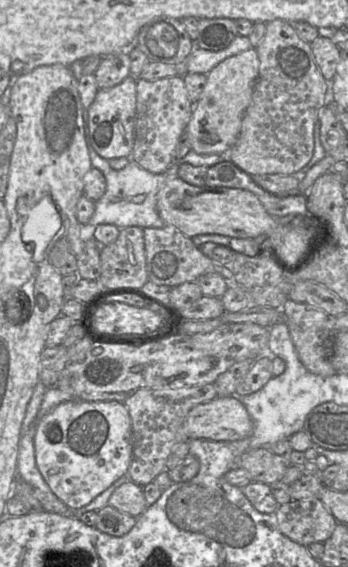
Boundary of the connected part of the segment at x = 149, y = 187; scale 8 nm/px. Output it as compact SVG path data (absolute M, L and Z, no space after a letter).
M86 113L86 143L87 143L88 153L92 167L100 170L106 179L106 192L102 196L102 198L100 198L98 201L95 202L95 211L89 221L89 225L94 227L96 227L99 224L113 224L119 227L120 229L131 226L140 227L142 229L163 228L164 226L166 226L166 224L161 219L157 211L157 193L159 192L160 188L164 185L166 181L174 177L178 177L177 172L179 165L183 163L188 163L193 166L210 167L224 160L224 156L225 156L219 154L198 154L193 150L190 150L182 159L177 159L174 163L172 163L169 166L168 169L166 169L164 172L159 174L151 173L143 169L131 159L123 169L115 170L111 168L111 166L109 165L109 160L100 157L94 150L93 146L91 145L89 139L88 127L87 127L87 113Z

